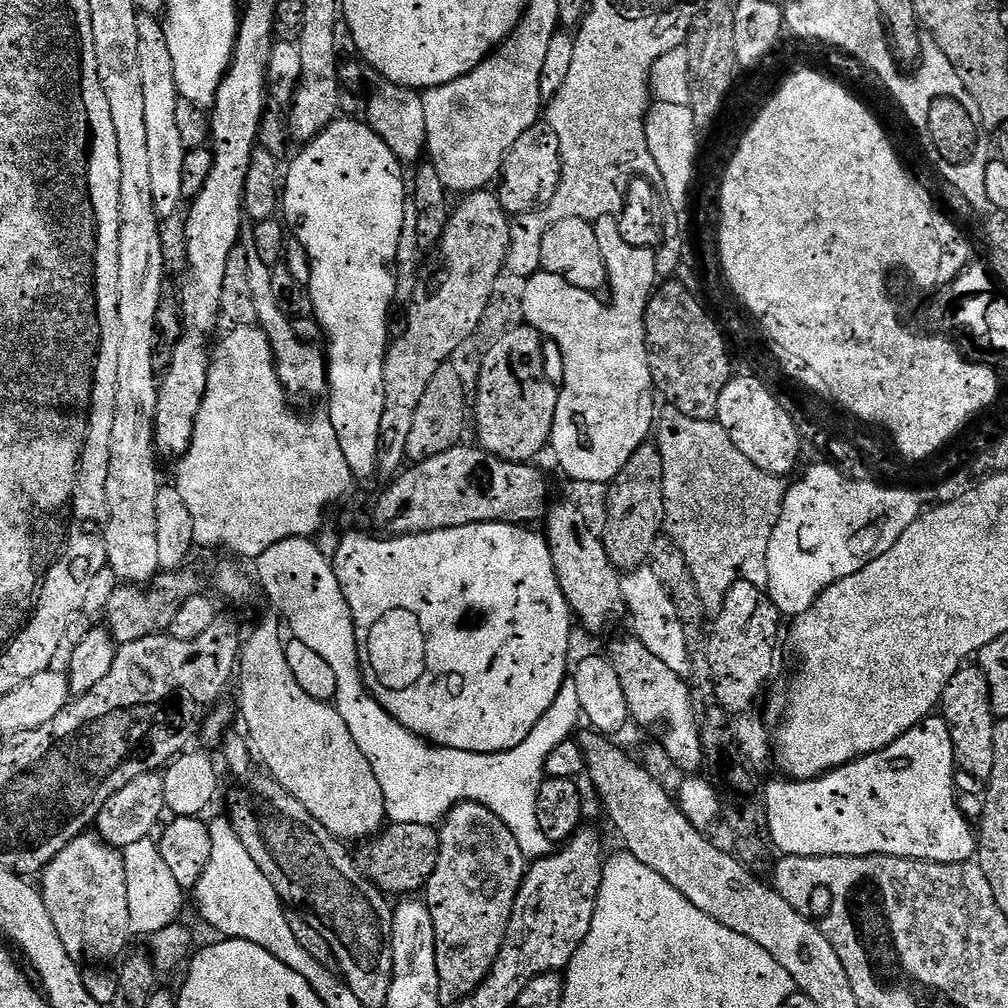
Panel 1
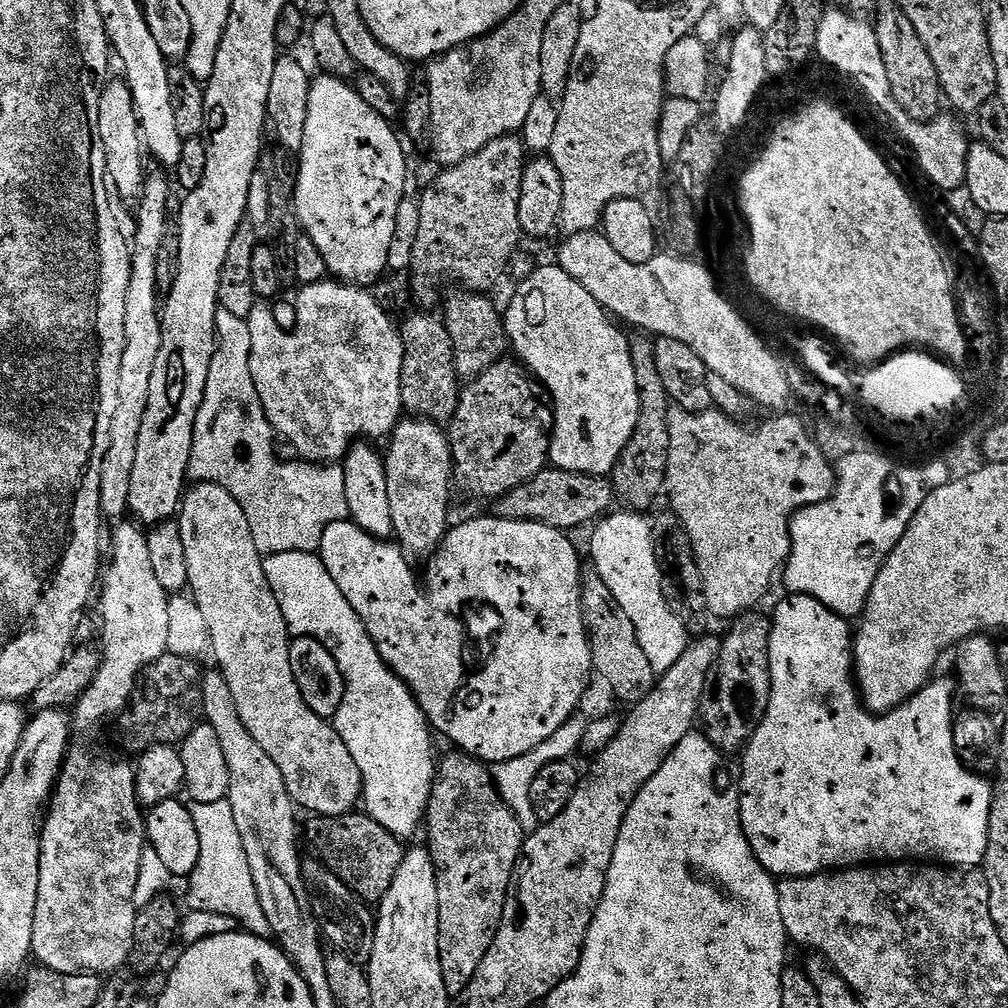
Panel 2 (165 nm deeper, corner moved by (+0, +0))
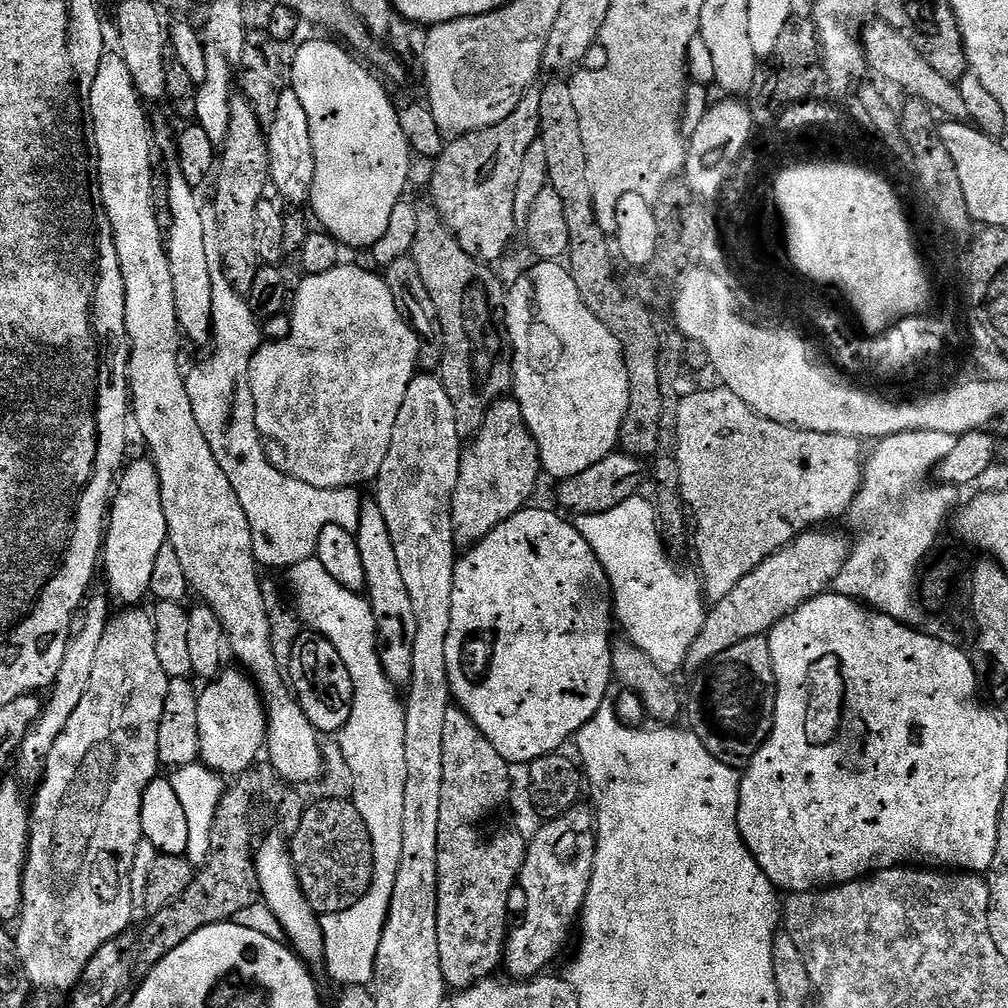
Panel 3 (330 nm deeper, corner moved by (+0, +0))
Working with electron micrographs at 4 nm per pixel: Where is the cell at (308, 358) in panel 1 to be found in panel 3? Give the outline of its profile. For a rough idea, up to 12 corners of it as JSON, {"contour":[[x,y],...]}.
{"contour":[[379,271],[294,290],[250,394],[287,471],[371,485],[422,341]]}

